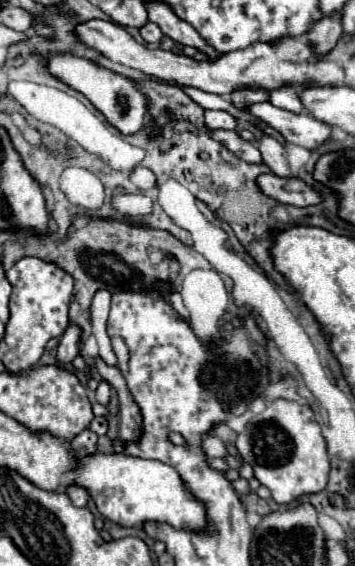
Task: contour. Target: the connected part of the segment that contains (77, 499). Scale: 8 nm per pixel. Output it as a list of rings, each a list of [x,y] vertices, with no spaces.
[[[70,484],[68,488],[66,488],[66,494],[70,496],[70,500],[72,500],[72,504],[74,506],[86,506],[86,502],[88,502],[88,492],[86,492],[86,488],[82,488],[82,486],[78,486],[78,484]]]

